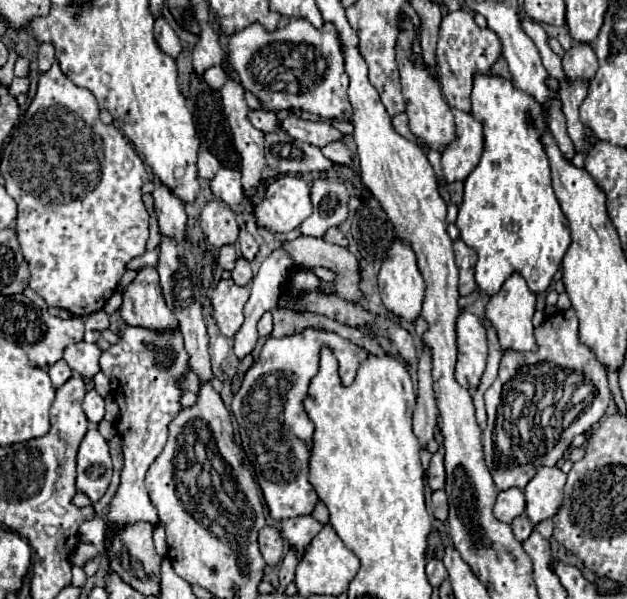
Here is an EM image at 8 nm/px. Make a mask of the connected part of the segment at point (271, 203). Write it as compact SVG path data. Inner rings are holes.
M282 175L270 181L264 201L254 207L260 227L272 233L296 229L312 213L310 183L298 175Z

